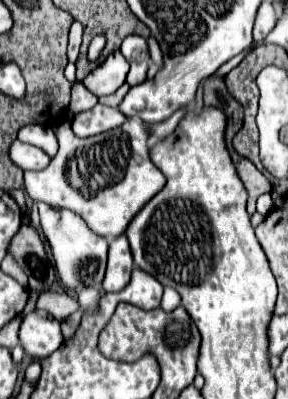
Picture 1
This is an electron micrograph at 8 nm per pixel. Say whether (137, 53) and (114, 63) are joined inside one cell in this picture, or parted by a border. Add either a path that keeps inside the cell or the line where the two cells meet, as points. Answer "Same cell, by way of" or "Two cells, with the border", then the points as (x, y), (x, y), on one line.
Two cells, with the border (120, 50), (121, 54), (123, 54), (123, 56), (126, 59), (128, 59), (130, 64), (130, 70), (126, 77), (126, 83)

